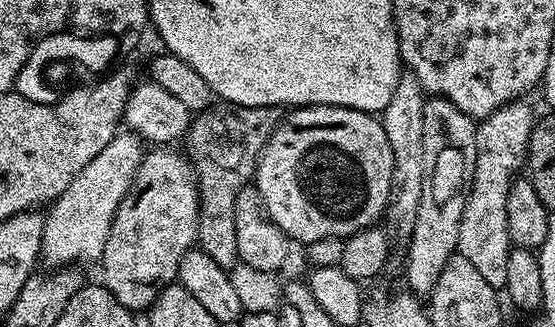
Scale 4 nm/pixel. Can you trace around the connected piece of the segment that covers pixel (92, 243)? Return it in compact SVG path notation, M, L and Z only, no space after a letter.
M129 131L115 133L108 147L104 147L104 151L100 151L100 155L96 155L96 159L92 159L92 163L88 163L88 167L84 167L84 171L80 171L80 175L76 175L76 179L72 179L68 188L49 206L50 215L48 213L44 219L46 227L40 254L43 262L47 261L50 267L70 267L75 263L82 263L78 261L97 262L101 258L108 231L112 227L112 219L116 215L116 207L120 207L124 195L129 191L143 156L144 142L138 134Z

